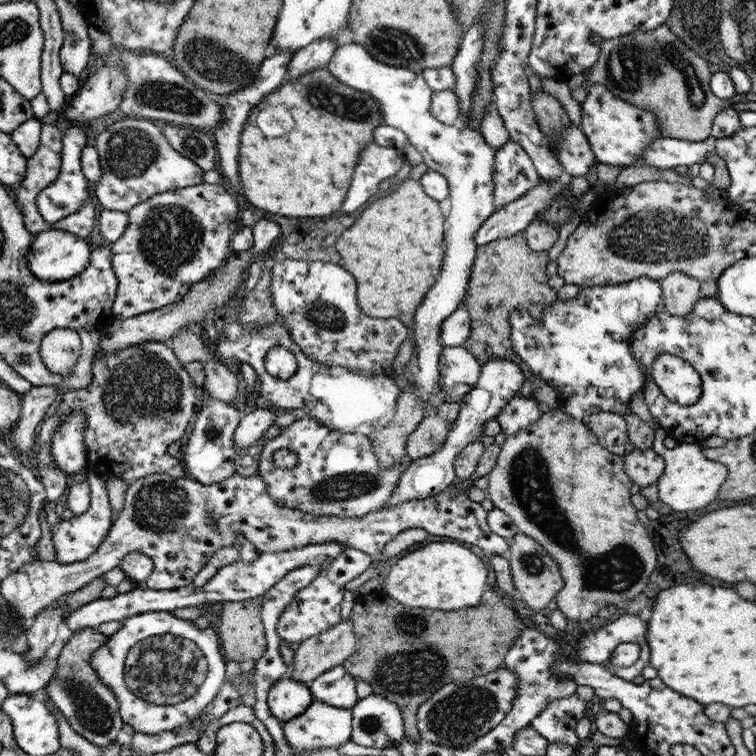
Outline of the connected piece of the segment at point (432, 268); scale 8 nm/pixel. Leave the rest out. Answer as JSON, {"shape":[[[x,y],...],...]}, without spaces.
{"shape":[[[408,178],[398,190],[370,204],[338,242],[344,268],[356,278],[362,313],[374,318],[397,318],[414,328],[414,313],[434,284],[442,266],[446,218],[440,204],[426,195],[421,182]]]}

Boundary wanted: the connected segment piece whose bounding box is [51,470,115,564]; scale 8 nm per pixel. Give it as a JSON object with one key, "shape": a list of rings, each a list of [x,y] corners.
{"shape":[[[89,470],[87,479],[93,488],[92,504],[89,509],[80,516],[74,515],[68,521],[61,521],[61,525],[56,527],[54,534],[51,536],[51,542],[54,544],[56,553],[56,562],[74,564],[85,561],[97,552],[108,536],[108,530],[114,525],[114,510],[109,500],[108,476],[101,474],[100,471]]]}

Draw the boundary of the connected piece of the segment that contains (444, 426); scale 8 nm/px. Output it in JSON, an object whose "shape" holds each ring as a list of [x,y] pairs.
{"shape":[[[444,415],[425,416],[408,438],[407,458],[413,460],[436,452],[448,437],[449,424]]]}

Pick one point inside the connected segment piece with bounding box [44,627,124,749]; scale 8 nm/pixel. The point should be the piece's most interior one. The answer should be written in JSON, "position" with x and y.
{"position":[91,708]}

